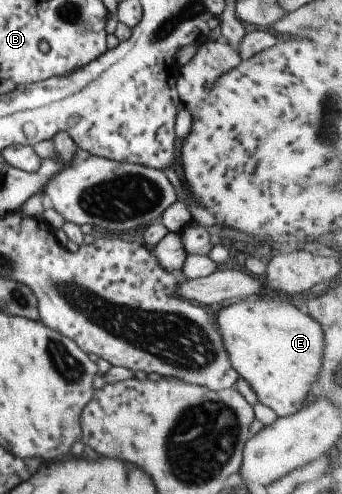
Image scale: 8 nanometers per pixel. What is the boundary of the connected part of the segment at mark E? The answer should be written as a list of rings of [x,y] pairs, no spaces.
[[[264,295],[222,304],[215,313],[215,326],[222,338],[229,364],[251,387],[257,401],[272,409],[278,418],[288,417],[296,412],[304,395],[311,390],[321,364],[324,329],[320,324],[308,314],[302,314],[288,301]]]

